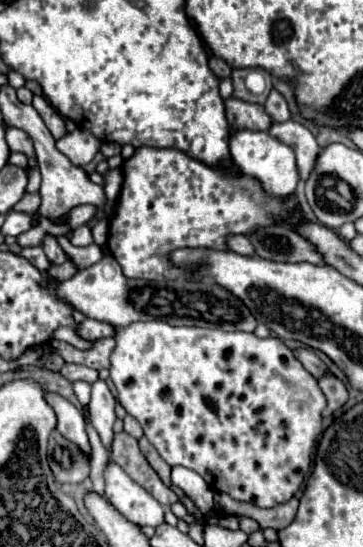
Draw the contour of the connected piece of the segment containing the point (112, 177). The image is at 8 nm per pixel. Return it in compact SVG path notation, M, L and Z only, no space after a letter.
M111 169L105 177L105 193L109 201L115 201L121 193L121 185L123 185L123 175L119 173L119 169Z

